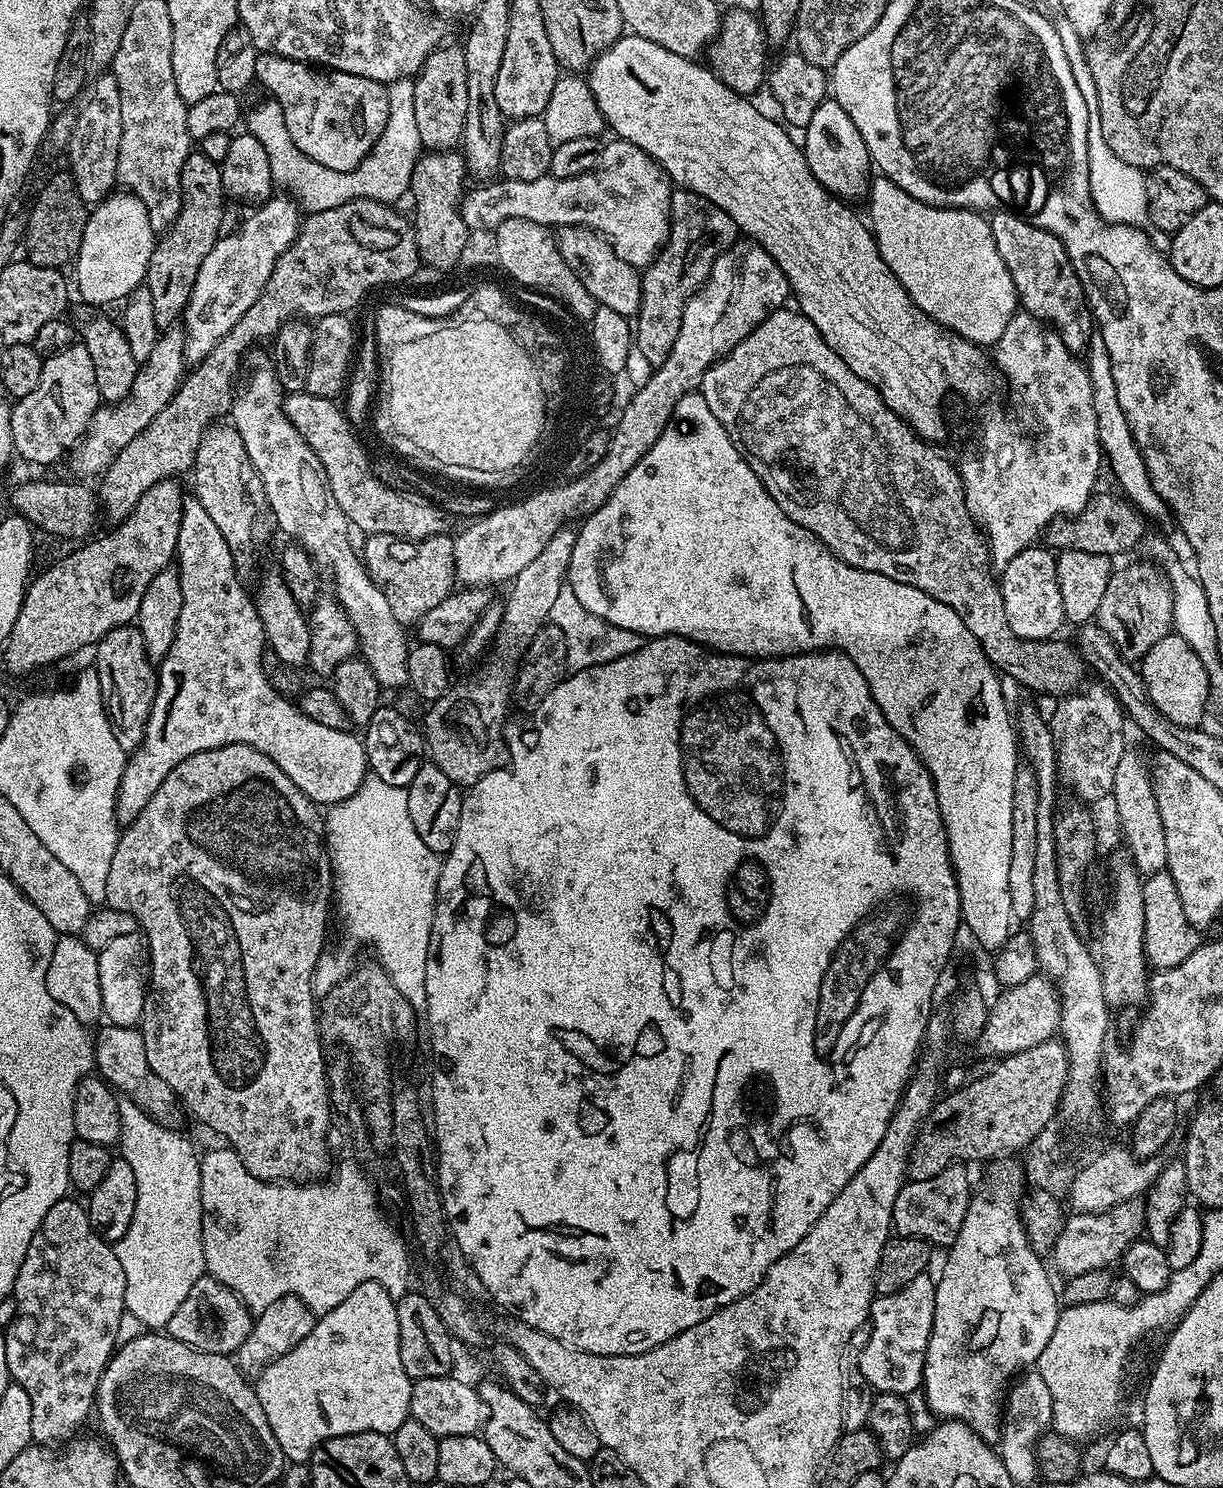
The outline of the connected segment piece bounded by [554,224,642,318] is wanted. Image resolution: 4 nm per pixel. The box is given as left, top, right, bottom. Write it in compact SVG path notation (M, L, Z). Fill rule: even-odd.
M566 224L554 237L557 250L565 260L566 266L581 280L583 286L586 286L599 307L614 310L614 314L635 317L640 311L642 298L641 273L638 269L630 266L630 262L622 262L622 258L614 254L612 245L593 228L584 228L581 224Z

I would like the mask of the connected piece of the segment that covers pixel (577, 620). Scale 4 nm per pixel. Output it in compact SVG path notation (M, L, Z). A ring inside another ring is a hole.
M568 583L562 586L562 590L558 590L558 598L548 619L558 626L558 630L562 630L562 634L566 634L566 662L569 673L581 672L590 666L609 664L626 654L634 654L634 650L638 650L646 642L639 632L622 630L622 626L614 626L587 612Z

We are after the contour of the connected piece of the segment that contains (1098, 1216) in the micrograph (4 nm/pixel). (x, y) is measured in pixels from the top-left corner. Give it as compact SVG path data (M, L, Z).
M1132 1202L1118 1204L1105 1212L1077 1212L1069 1215L1064 1221L1062 1234L1057 1238L1056 1243L1051 1245L1052 1252L1051 1267L1061 1272L1064 1278L1074 1275L1084 1274L1086 1271L1108 1268L1112 1263L1119 1261L1123 1257L1125 1249L1141 1235L1142 1216L1137 1205Z

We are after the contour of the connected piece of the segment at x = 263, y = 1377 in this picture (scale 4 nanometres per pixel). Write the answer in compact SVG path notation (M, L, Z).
M362 1282L346 1302L323 1313L309 1336L298 1342L294 1350L267 1364L255 1377L254 1387L258 1402L262 1402L262 1414L266 1414L266 1422L270 1422L270 1430L274 1430L278 1446L282 1446L285 1461L308 1464L312 1452L324 1440L363 1432L391 1436L402 1422L410 1419L413 1383L406 1374L406 1366L402 1366L396 1300L378 1282Z

